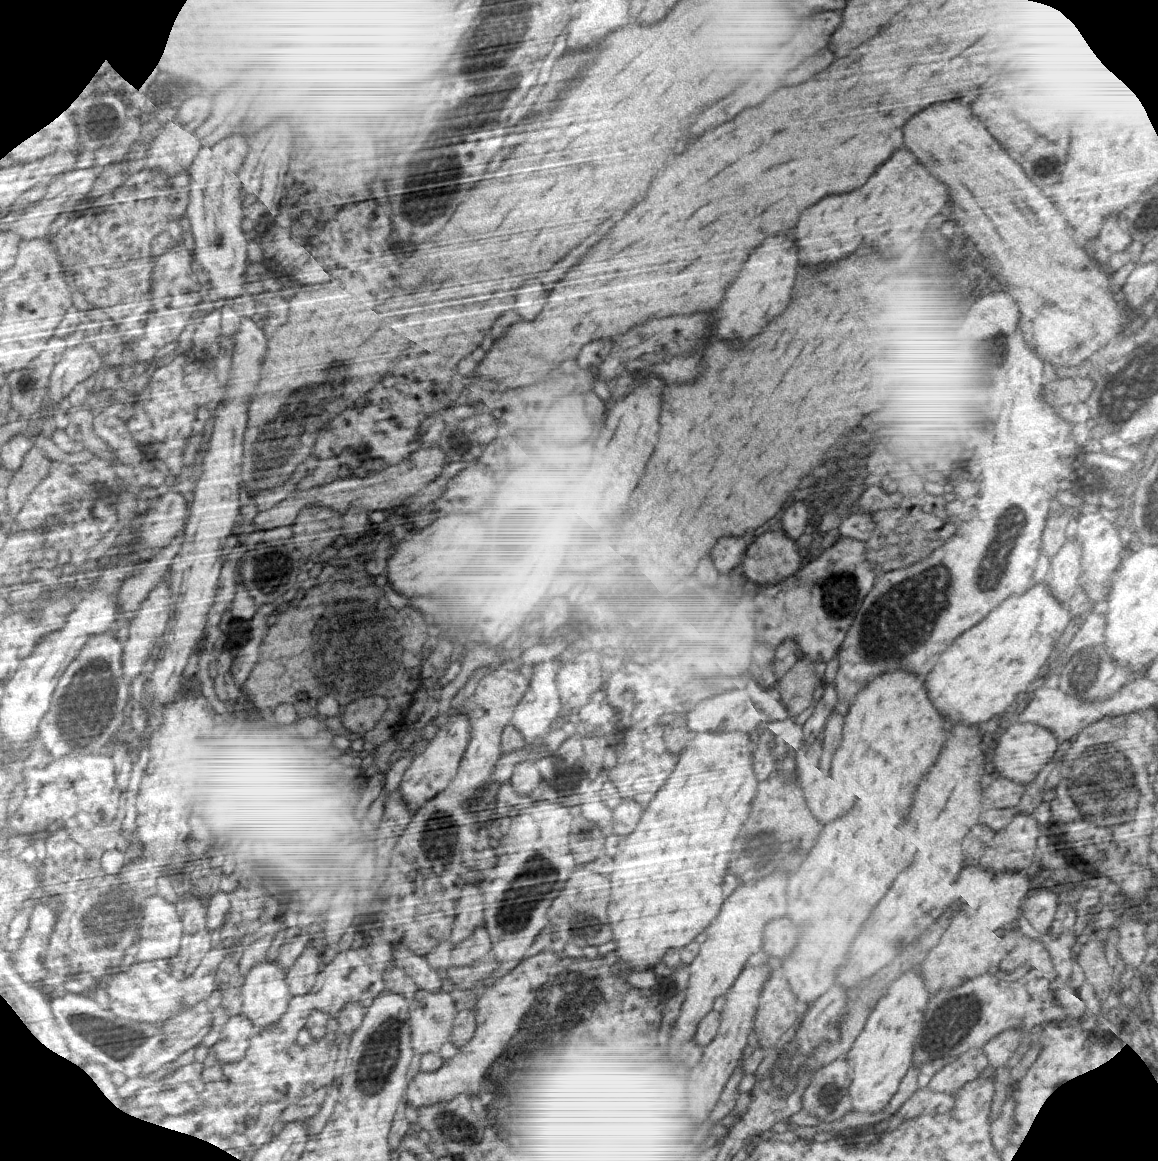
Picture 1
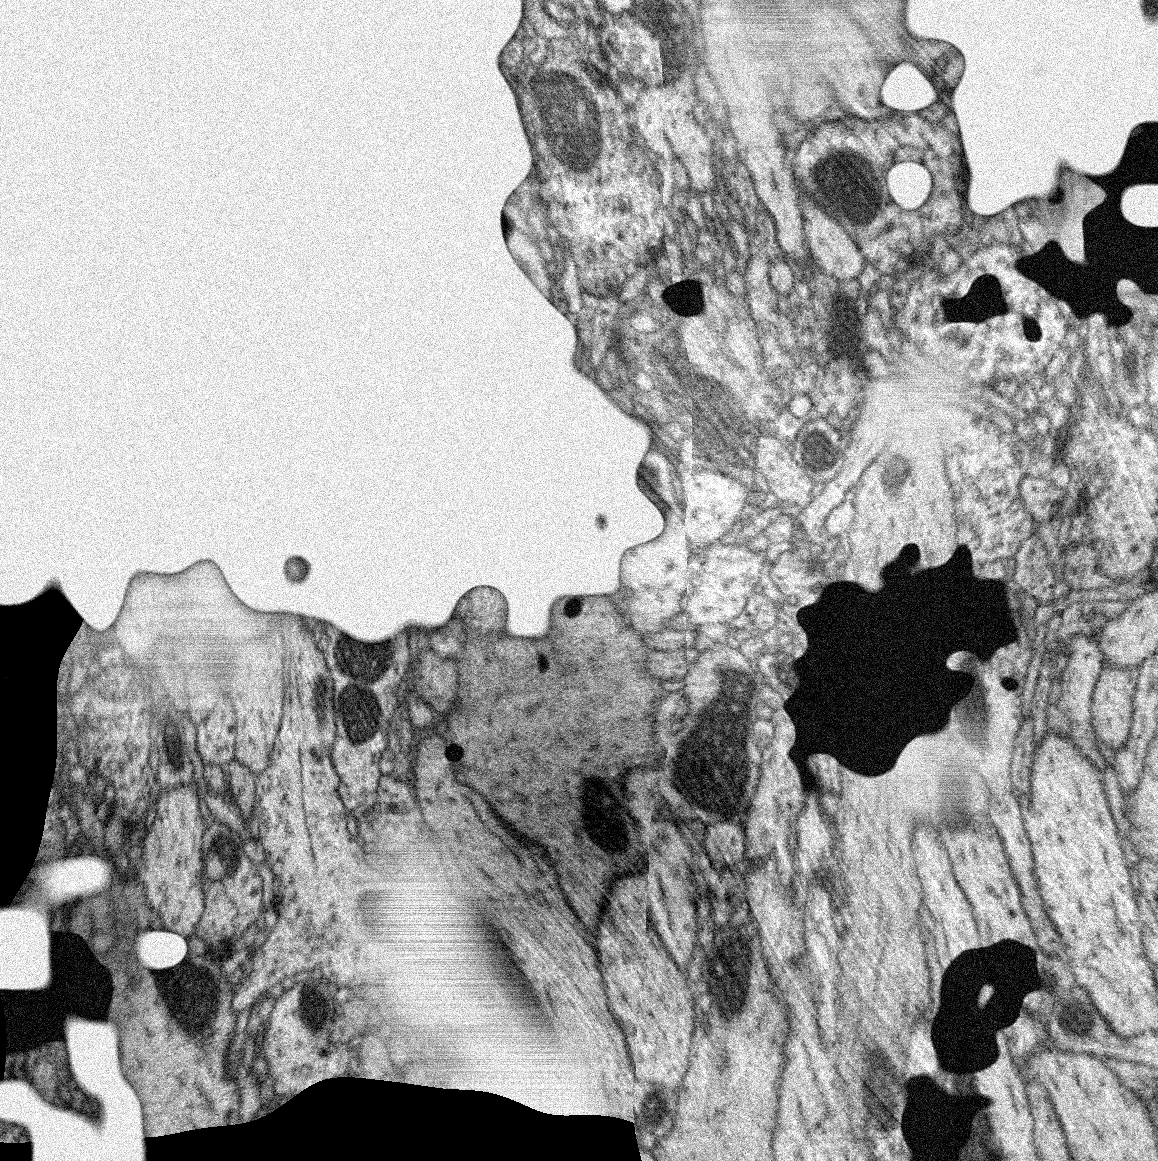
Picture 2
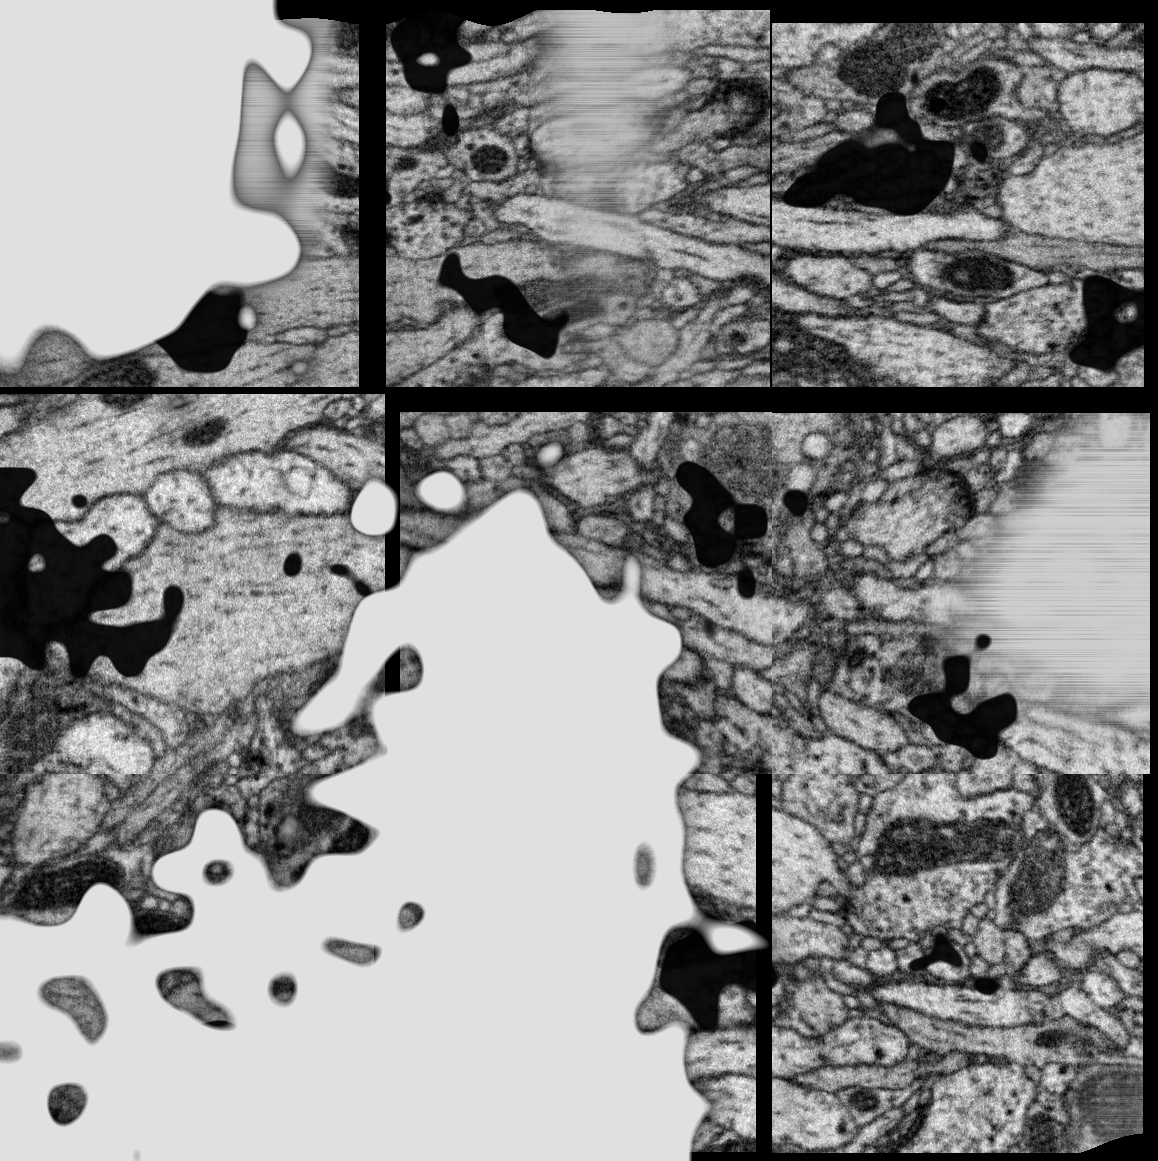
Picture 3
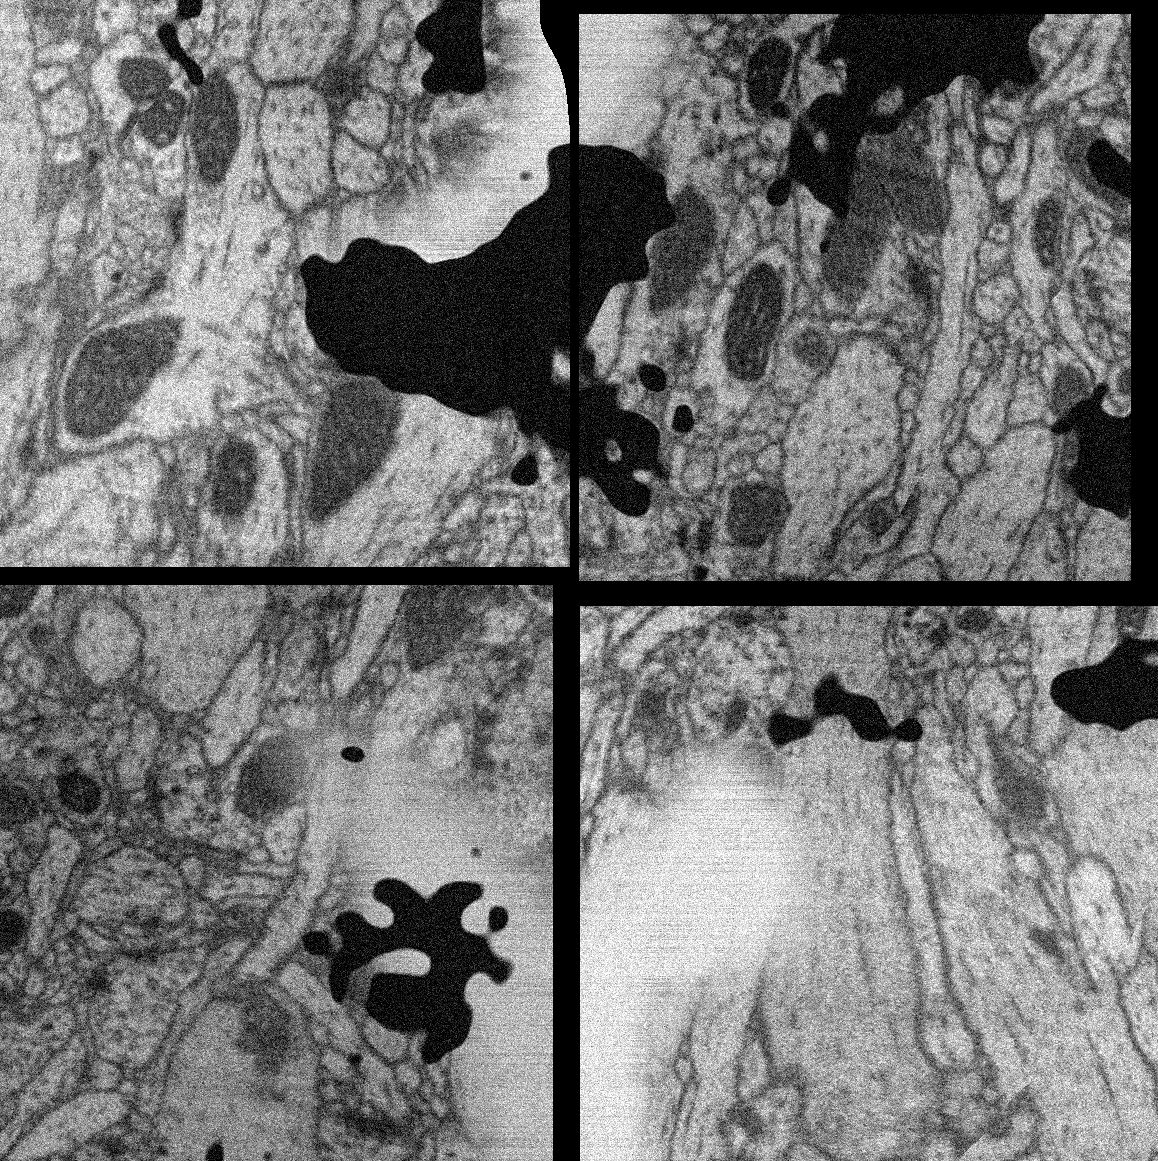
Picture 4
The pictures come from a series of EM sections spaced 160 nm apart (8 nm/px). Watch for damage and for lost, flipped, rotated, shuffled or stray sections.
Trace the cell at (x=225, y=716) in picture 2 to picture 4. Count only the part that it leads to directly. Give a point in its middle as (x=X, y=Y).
(x=358, y=169)

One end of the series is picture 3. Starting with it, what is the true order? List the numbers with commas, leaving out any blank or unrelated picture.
3, 1, 4, 2

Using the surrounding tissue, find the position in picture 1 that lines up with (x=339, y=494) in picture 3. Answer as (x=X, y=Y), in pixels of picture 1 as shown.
(x=687, y=400)

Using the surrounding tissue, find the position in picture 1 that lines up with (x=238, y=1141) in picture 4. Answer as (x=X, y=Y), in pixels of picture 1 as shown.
(x=322, y=361)

